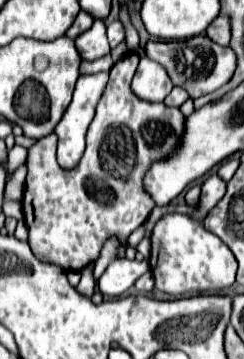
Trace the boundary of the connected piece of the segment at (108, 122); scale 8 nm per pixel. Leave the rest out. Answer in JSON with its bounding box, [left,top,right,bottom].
[21,52,185,272]

